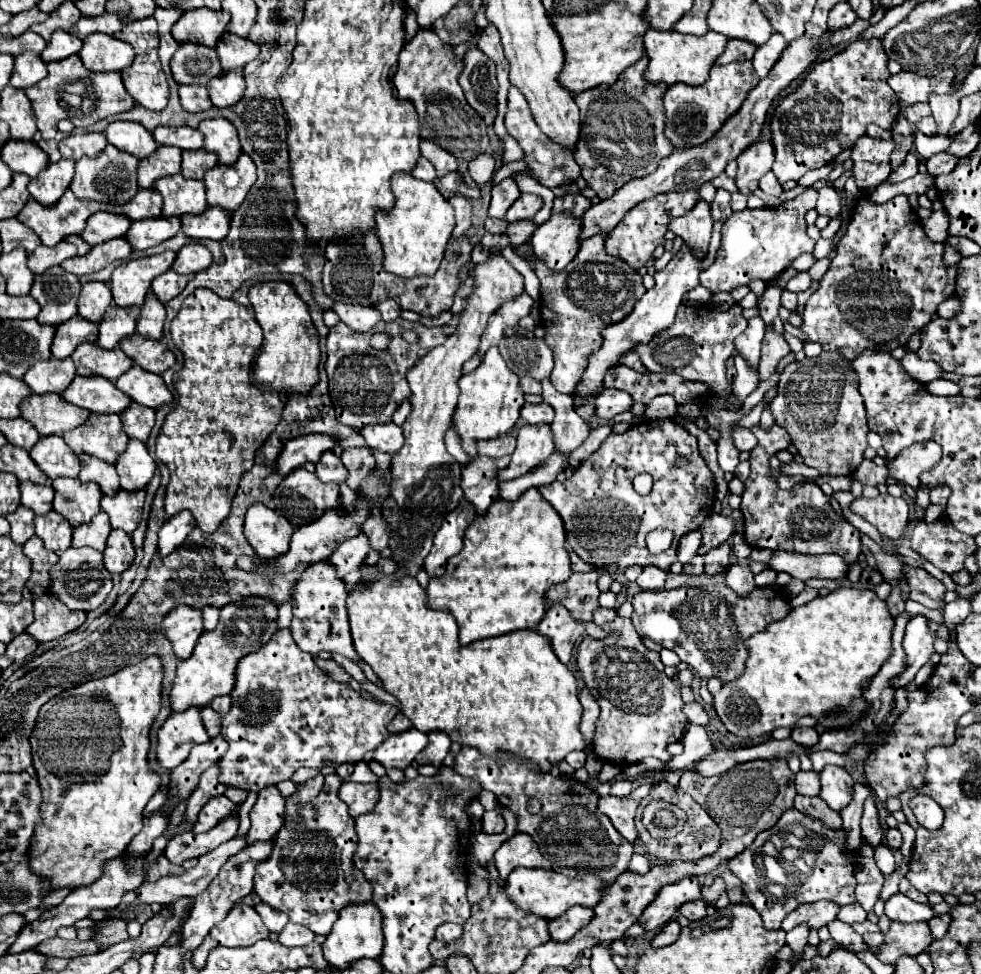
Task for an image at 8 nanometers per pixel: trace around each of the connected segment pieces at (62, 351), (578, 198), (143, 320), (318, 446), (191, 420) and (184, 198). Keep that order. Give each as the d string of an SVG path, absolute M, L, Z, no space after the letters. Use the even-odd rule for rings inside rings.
M82 317L70 319L70 323L62 323L62 327L56 327L56 337L52 343L52 357L54 359L66 359L74 353L74 349L82 343L94 343L98 339L98 325L86 323ZM74 323L74 325L70 325ZM78 323L78 325L76 325Z
M576 191L576 193L566 193L566 195L562 195L562 197L556 197L554 199L554 209L552 209L552 213L554 211L564 211L564 209L570 209L570 211L574 211L574 215L584 215L586 213L586 209L590 209L590 199L588 197L584 197L580 191Z
M146 295L146 301L142 305L142 313L138 317L136 323L136 331L152 341L160 341L162 339L162 327L164 327L164 319L166 319L166 309L162 303L158 303L158 299L154 299L154 295Z
M320 433L288 439L288 445L284 443L278 453L274 471L286 477L292 469L302 467L304 463L318 463L322 451L332 451L334 445L336 445L336 439L330 439L328 435L320 435Z
M196 289L182 301L178 315L172 321L172 341L184 355L184 367L176 373L178 403L168 413L160 435L156 439L156 455L170 469L170 483L166 487L164 509L172 517L188 509L198 527L206 533L218 529L222 519L230 513L230 503L236 495L238 481L254 463L254 451L268 439L282 419L284 403L278 391L262 391L250 381L250 367L262 345L262 329L254 319L252 307L244 307L232 299L218 297L210 289Z
M170 175L166 179L158 179L154 189L164 199L162 217L180 217L186 213L198 215L206 211L206 197L204 197L204 183L190 181L182 175Z

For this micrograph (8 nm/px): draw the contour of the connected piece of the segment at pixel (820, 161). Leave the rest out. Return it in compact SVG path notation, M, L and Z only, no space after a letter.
M882 39L854 41L842 53L834 55L828 61L818 63L808 73L808 77L804 79L804 83L800 87L794 93L790 93L786 99L780 101L776 115L770 121L772 143L774 143L774 153L776 153L772 173L776 175L776 179L780 183L798 181L802 175L812 171L812 167L816 169L816 167L822 167L822 165L834 161L834 157L840 151L850 147L860 135L866 133L868 123L876 123L884 129L892 127L892 123L896 121L896 117L900 113L900 103L898 103L898 97L894 95L894 91L886 83L886 79L890 77L886 63L888 63L888 55L882 47Z

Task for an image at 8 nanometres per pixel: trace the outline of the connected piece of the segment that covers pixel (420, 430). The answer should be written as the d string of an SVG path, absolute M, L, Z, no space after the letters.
M502 255L490 257L484 265L476 265L474 279L476 289L462 311L462 321L458 323L458 329L444 345L438 345L434 347L434 351L426 353L414 365L414 369L410 369L408 375L408 383L412 389L412 413L402 425L406 435L404 447L402 451L392 455L390 473L394 475L394 491L390 495L386 511L382 511L382 515L390 519L394 531L394 535L390 535L390 547L394 551L392 559L396 559L400 565L396 577L416 575L426 555L430 553L432 539L442 525L442 519L454 507L458 507L462 499L462 465L456 463L456 459L446 451L442 441L458 403L460 369L478 351L488 317L496 313L498 307L502 307L506 301L516 299L524 291L524 277Z

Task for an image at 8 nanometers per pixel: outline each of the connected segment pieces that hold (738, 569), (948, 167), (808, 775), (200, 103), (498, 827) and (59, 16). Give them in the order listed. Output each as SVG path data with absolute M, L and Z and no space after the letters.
M740 559L736 565L732 565L728 569L726 583L738 595L746 595L748 591L752 591L752 587L756 587L754 581L752 581L752 577L756 573L760 573L760 571L762 571L762 563L756 563L756 561L750 561L750 559Z
M944 151L944 153L932 155L932 157L926 161L926 167L928 167L928 171L930 171L932 177L938 177L940 173L950 173L950 171L954 171L956 163L958 163L958 157L948 155L948 153Z
M798 771L796 773L796 791L800 795L818 795L820 793L820 775L816 771Z
M180 85L178 93L180 93L182 107L190 113L208 111L212 107L212 101L208 97L208 89L202 85Z
M486 811L482 819L482 831L484 833L500 833L504 829L504 819L496 811Z
M66 1L66 3L62 3L62 7L58 7L58 11L48 15L46 23L38 23L38 25L34 25L30 29L34 33L38 33L40 37L44 37L46 41L50 41L54 31L58 31L58 29L70 31L78 23L80 17L82 17L82 13L76 9L76 5L72 1Z

